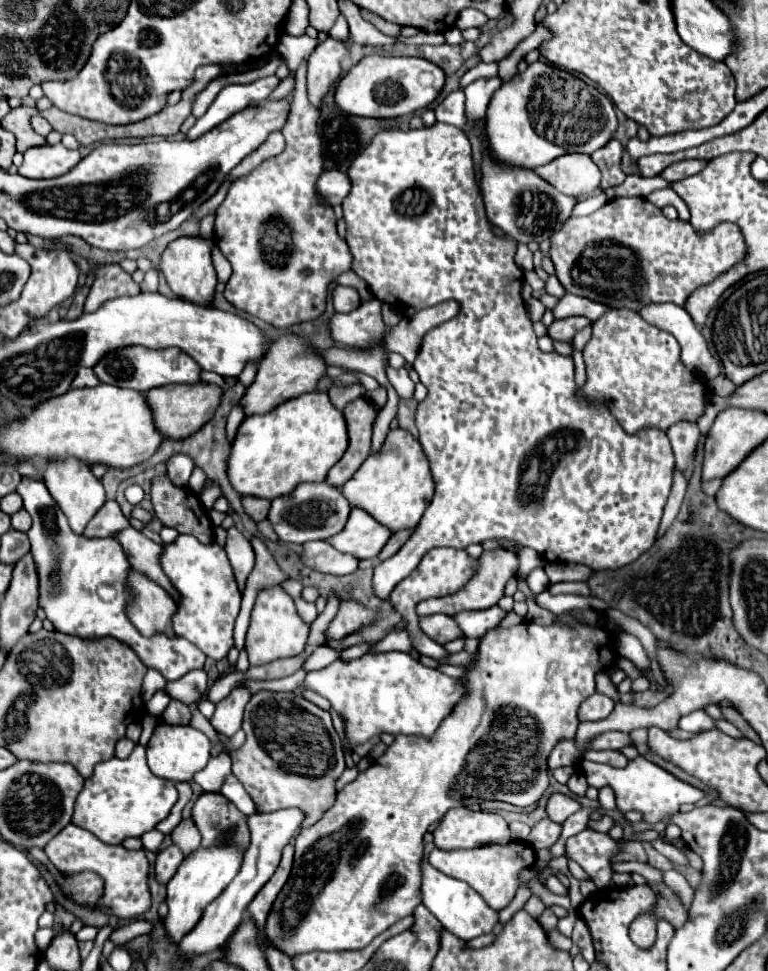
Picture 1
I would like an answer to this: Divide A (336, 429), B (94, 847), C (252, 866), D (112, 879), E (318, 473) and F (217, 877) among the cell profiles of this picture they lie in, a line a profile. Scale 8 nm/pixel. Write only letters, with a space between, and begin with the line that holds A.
A E
B D
C
F

